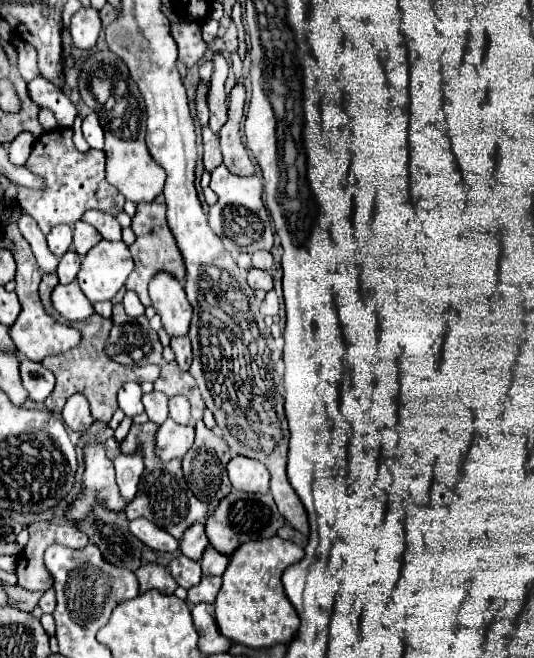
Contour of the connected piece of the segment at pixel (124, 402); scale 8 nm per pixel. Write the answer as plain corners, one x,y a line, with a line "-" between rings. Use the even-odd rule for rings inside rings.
127,382
121,390
119,390
119,406
121,410
133,418
137,414
143,412
143,404
141,404
141,386
137,382

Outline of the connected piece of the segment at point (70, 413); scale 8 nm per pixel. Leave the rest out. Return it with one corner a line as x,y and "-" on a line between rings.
73,394
67,400
63,408
63,422
71,430
79,430
79,432
87,430
95,422
95,418
89,412
89,402
83,398
83,394

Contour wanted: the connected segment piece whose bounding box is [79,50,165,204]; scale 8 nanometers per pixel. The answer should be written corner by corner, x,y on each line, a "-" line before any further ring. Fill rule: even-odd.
89,52
89,58
79,64
79,94
83,102
95,110
105,130
105,156
107,156
107,180
113,184
125,200
135,204
153,202
165,184
165,172
153,162
145,146
145,102
137,84
131,80
127,66
111,52

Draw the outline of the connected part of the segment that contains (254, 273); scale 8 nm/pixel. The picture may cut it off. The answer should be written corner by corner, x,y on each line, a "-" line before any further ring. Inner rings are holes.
251,268
251,270
249,270
247,280
249,280
249,286
251,286
253,290
259,290
259,288
261,288
261,290
265,290
265,292
273,290
273,276
271,276
271,272

